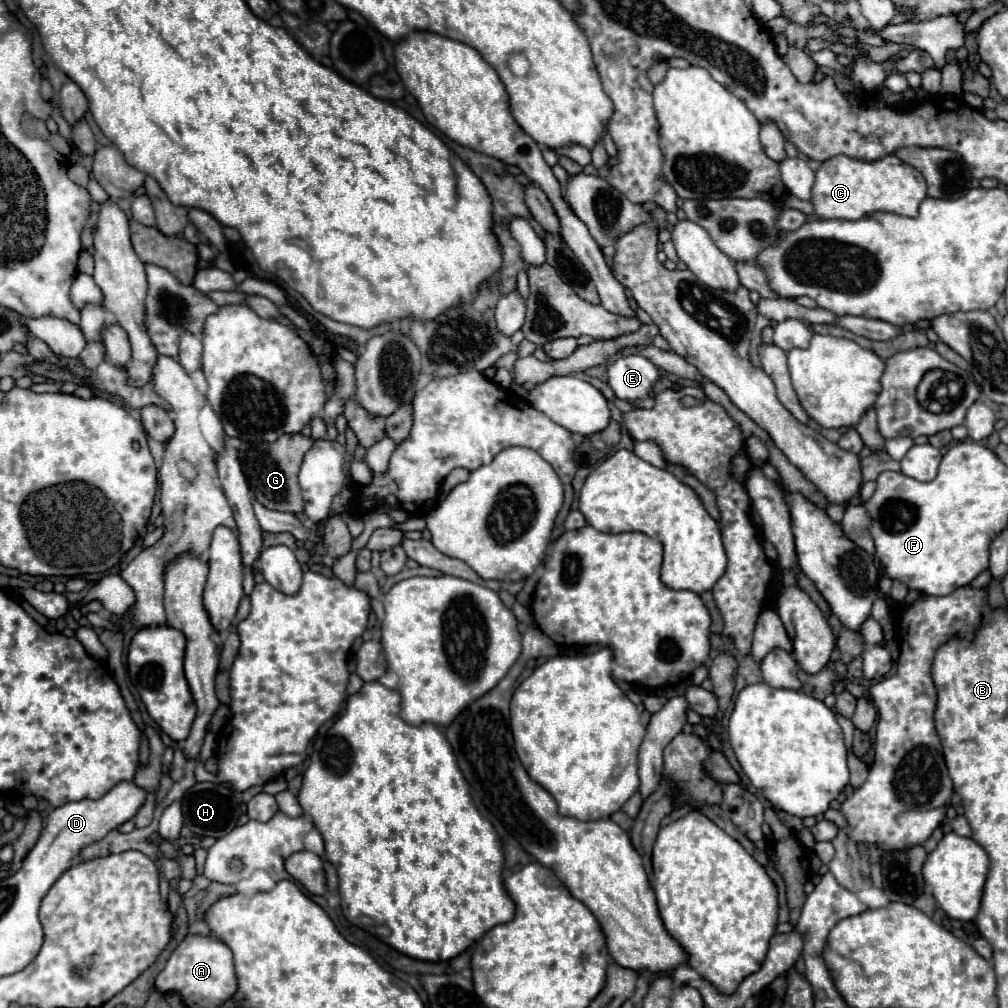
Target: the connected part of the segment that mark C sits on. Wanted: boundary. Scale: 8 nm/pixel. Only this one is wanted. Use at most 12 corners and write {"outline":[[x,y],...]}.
{"outline":[[835,155],[815,173],[821,219],[917,217],[923,175],[895,155]]}

